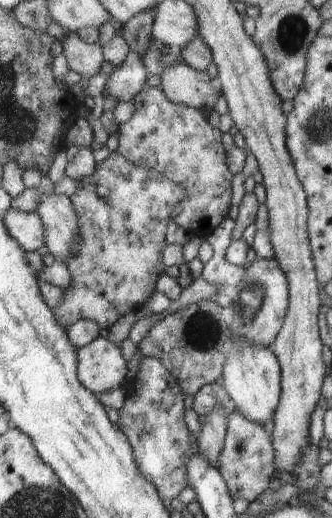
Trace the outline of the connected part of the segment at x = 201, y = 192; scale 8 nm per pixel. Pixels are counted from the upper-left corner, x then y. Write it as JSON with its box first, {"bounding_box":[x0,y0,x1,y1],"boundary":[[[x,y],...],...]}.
{"bounding_box":[117,84,235,237],"boundary":[[[145,84],[133,99],[135,113],[129,121],[118,126],[120,135],[117,151],[131,163],[157,170],[167,179],[181,184],[188,197],[180,202],[180,211],[172,216],[186,233],[193,237],[204,237],[214,233],[225,219],[231,219],[231,203],[235,203],[235,175],[227,169],[227,143],[223,143],[223,131],[211,123],[211,110],[187,107],[167,99],[159,86]]]}

